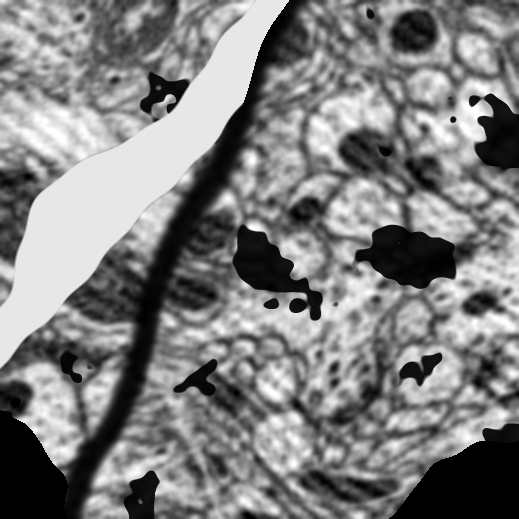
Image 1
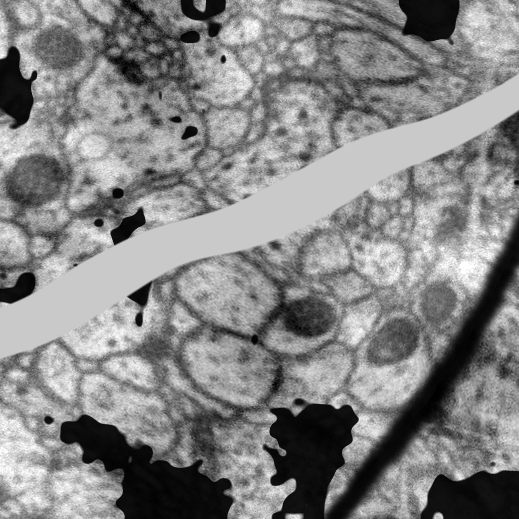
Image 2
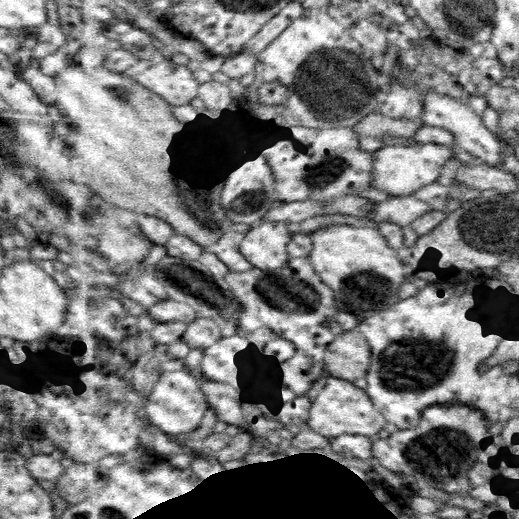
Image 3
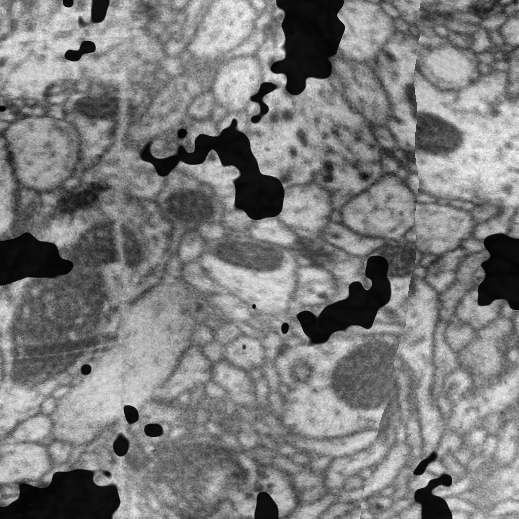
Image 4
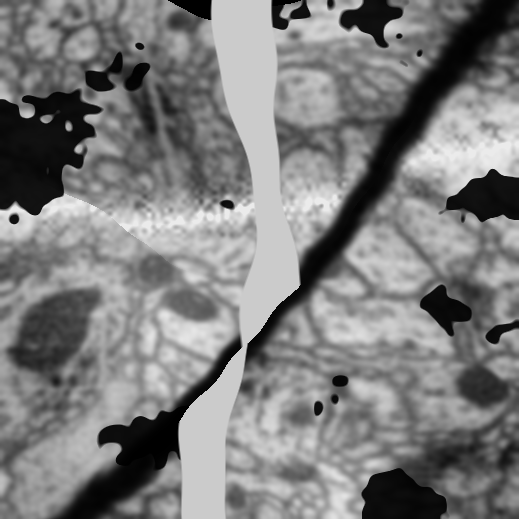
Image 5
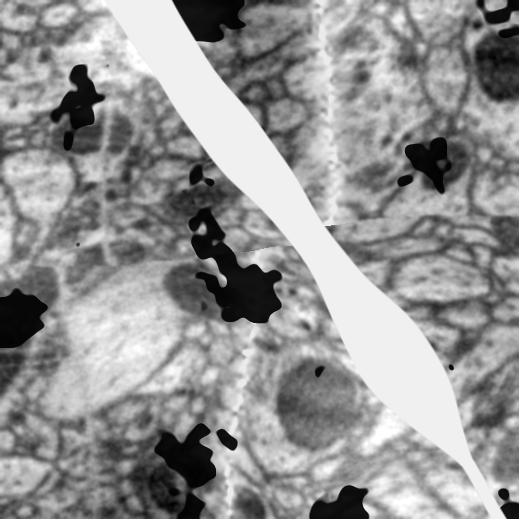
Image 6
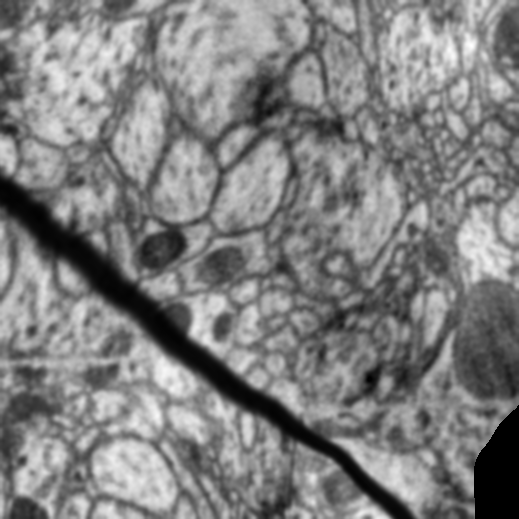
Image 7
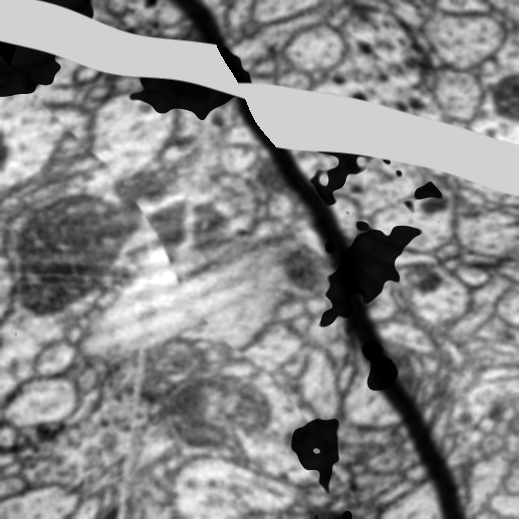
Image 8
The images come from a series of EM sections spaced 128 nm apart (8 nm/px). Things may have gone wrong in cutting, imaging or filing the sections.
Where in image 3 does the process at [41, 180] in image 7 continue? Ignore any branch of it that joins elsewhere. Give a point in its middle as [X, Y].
[345, 359]

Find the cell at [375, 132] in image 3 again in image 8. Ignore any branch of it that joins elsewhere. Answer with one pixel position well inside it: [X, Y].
[484, 297]

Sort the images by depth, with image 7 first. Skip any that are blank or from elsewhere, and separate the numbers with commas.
7, 2, 5, 1, 4, 8, 6, 3

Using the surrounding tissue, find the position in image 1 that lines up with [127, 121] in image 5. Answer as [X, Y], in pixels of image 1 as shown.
[158, 459]

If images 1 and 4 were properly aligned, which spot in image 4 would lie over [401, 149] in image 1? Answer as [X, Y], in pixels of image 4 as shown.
[421, 284]

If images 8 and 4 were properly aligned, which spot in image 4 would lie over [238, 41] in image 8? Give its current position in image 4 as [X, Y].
[183, 73]

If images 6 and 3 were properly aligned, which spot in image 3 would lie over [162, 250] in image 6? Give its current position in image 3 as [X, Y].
[127, 213]

